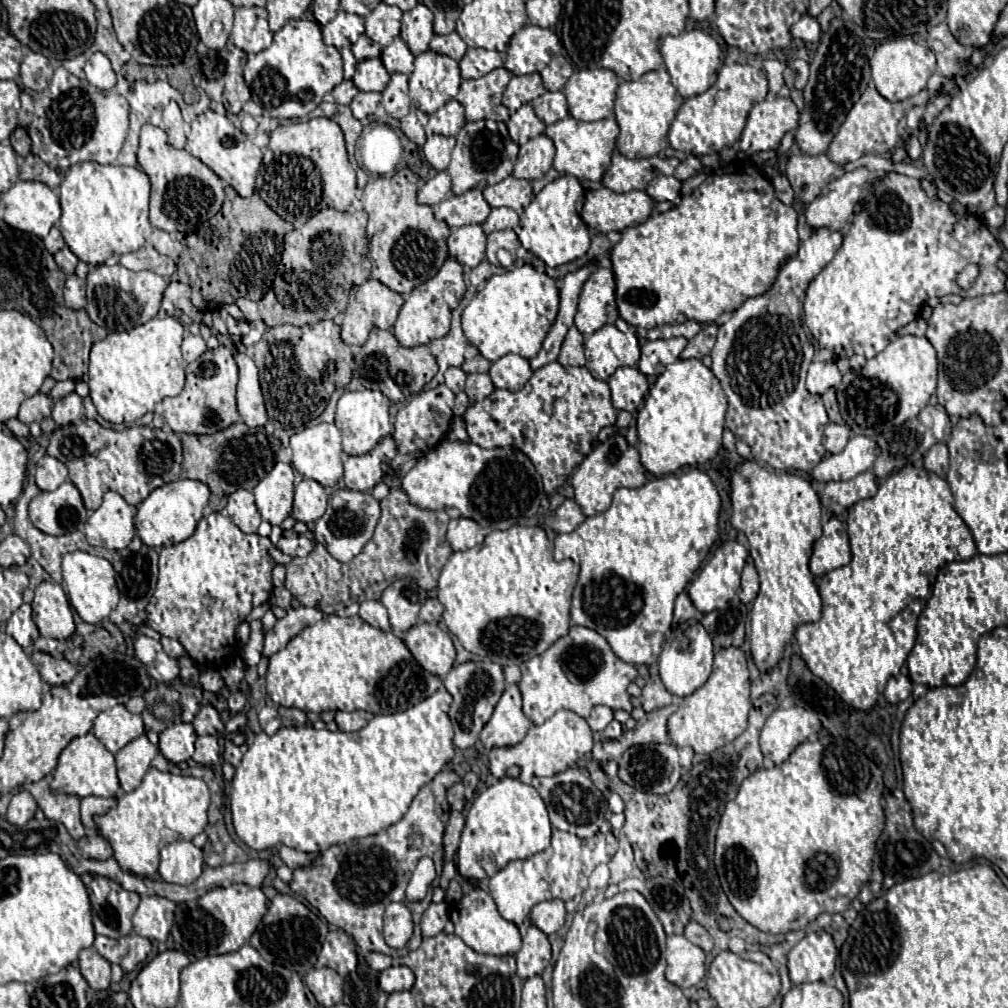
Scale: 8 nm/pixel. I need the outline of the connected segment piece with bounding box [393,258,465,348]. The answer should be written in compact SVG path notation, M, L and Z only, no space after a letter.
M447 258L443 268L427 282L417 286L407 298L399 312L399 318L393 326L393 334L401 346L413 348L421 344L429 344L435 338L443 338L451 326L451 312L461 302L465 294L465 280L463 280L463 266L455 258Z

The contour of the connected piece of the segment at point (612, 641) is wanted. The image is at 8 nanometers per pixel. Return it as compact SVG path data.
M689 470L655 478L641 488L619 488L605 512L585 518L585 522L569 534L557 534L555 560L563 560L565 554L575 548L581 560L581 572L571 604L573 624L599 632L623 662L647 666L657 662L665 642L665 632L673 620L673 602L677 594L685 590L718 541L719 510L721 498L711 478L701 470Z

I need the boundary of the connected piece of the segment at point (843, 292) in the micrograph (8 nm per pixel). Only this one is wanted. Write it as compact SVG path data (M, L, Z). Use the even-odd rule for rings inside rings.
M889 172L885 178L865 186L865 194L861 196L861 210L853 214L851 222L845 226L841 248L821 270L821 274L809 284L805 296L805 324L819 342L819 348L831 350L835 358L851 358L853 354L873 358L899 336L897 330L901 330L901 326L907 326L919 316L927 298L947 294L973 298L1005 290L1005 274L997 268L1001 256L1001 242L989 232L987 226L983 226L977 216L959 216L951 210L949 204L927 198L917 178ZM969 262L979 266L979 278L983 278L983 284L973 284L971 288L963 290L957 286L957 272L961 272Z

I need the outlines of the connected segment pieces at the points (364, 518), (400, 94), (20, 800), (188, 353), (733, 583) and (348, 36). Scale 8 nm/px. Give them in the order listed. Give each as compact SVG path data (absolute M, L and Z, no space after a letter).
M347 488L345 490L335 490L329 496L327 512L317 520L315 540L325 544L329 554L333 558L337 558L339 562L349 562L371 540L379 516L381 516L379 502L369 492L353 492L353 490L347 490Z
M391 74L391 80L383 90L381 106L391 118L403 118L411 108L411 98L407 94L407 80L409 80L407 74Z
M21 790L21 792L13 794L13 798L11 798L11 802L9 802L7 822L9 822L9 824L15 824L15 826L23 826L23 824L27 824L27 822L33 818L35 810L37 810L35 798L33 798L29 792Z
M187 334L187 336L183 338L181 350L183 350L183 358L185 358L185 362L193 362L193 360L197 360L197 358L207 350L207 346L205 346L205 340L203 340L201 336Z
M728 540L722 542L715 548L715 552L709 558L709 562L691 580L689 590L687 590L693 606L701 614L707 614L709 610L721 610L721 608L725 608L731 602L731 598L735 596L735 592L739 588L739 578L741 578L743 566L745 566L745 558L747 558L747 550L739 542L729 542Z
M339 10L337 18L333 22L329 22L327 26L323 26L323 40L325 40L325 44L337 46L337 48L353 44L365 32L363 24L365 22L361 16Z

